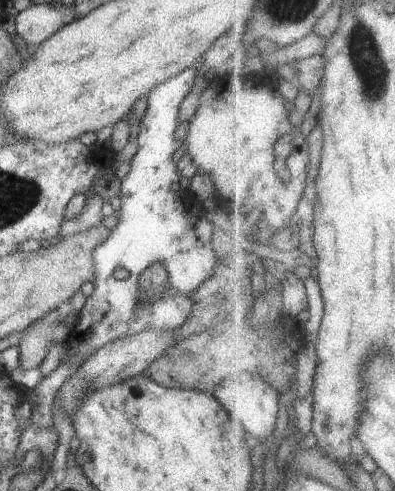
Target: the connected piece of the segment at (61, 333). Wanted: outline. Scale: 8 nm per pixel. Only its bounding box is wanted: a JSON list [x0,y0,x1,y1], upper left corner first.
[18,306,81,369]

